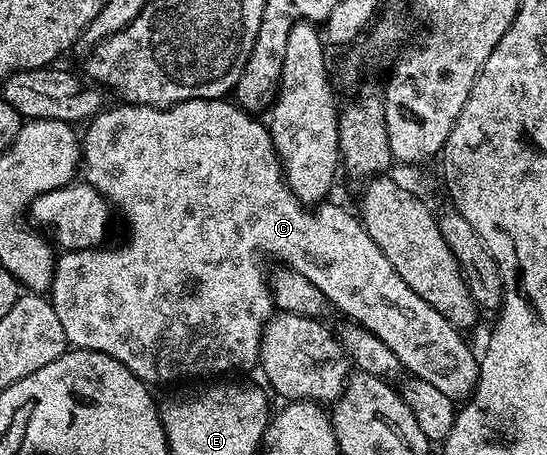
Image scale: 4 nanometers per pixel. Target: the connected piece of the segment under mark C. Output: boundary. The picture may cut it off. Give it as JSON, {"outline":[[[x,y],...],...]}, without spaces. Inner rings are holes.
{"outline":[[[193,98],[187,102],[181,102],[175,106],[131,106],[129,104],[117,104],[109,110],[109,108],[103,109],[101,112],[94,115],[85,123],[84,129],[86,129],[86,135],[83,133],[80,138],[80,145],[82,147],[82,157],[80,159],[80,170],[84,175],[84,181],[89,186],[95,186],[104,197],[109,201],[111,207],[115,211],[118,210],[126,217],[126,226],[130,229],[130,235],[126,238],[126,243],[123,246],[110,246],[105,248],[95,248],[93,250],[67,250],[57,255],[54,263],[54,279],[50,281],[50,288],[48,291],[48,297],[50,303],[56,308],[56,316],[60,320],[60,325],[64,328],[64,336],[67,343],[71,347],[79,350],[95,350],[96,352],[104,352],[108,356],[112,356],[116,360],[120,360],[120,364],[124,364],[124,368],[128,368],[135,374],[135,376],[144,383],[153,384],[153,382],[174,382],[177,378],[202,378],[198,380],[206,380],[209,374],[218,374],[214,376],[230,376],[233,370],[250,370],[259,365],[258,353],[262,347],[262,329],[266,327],[266,323],[270,321],[272,317],[272,311],[275,309],[274,299],[270,297],[270,287],[268,285],[268,274],[264,269],[262,271],[262,257],[265,254],[271,254],[272,257],[278,258],[277,260],[281,265],[290,266],[296,272],[300,272],[300,276],[308,276],[308,280],[312,280],[312,284],[316,284],[316,288],[320,288],[320,292],[324,292],[324,296],[330,303],[331,307],[343,310],[345,317],[349,321],[357,322],[362,325],[363,328],[370,330],[380,340],[384,342],[396,354],[397,360],[401,369],[405,371],[407,375],[414,378],[422,378],[428,384],[432,384],[432,388],[440,388],[440,392],[444,392],[444,396],[455,400],[465,399],[467,396],[473,394],[475,386],[478,384],[478,363],[479,359],[476,354],[470,351],[470,346],[461,338],[459,327],[451,324],[450,321],[445,318],[440,312],[436,312],[436,308],[432,308],[426,303],[420,296],[416,296],[416,292],[412,292],[412,288],[408,288],[408,284],[404,284],[404,280],[400,280],[400,272],[396,272],[396,268],[392,268],[392,264],[388,264],[388,256],[384,256],[384,252],[380,252],[380,248],[376,248],[376,244],[368,236],[368,232],[362,227],[361,221],[357,217],[354,218],[345,210],[342,206],[326,206],[327,204],[318,204],[313,208],[307,208],[303,203],[299,202],[298,198],[293,194],[289,188],[289,184],[286,183],[286,177],[282,171],[281,160],[278,158],[277,150],[273,144],[273,138],[270,135],[270,127],[265,121],[257,122],[257,117],[251,116],[247,111],[243,110],[241,106],[235,104],[233,101],[226,98]]]}

